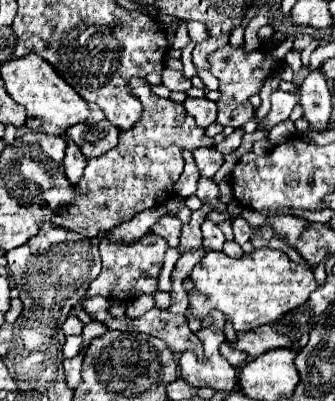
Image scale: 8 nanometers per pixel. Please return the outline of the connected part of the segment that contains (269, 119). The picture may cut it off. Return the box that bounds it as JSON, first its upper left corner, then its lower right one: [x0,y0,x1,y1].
[259,90,297,132]

